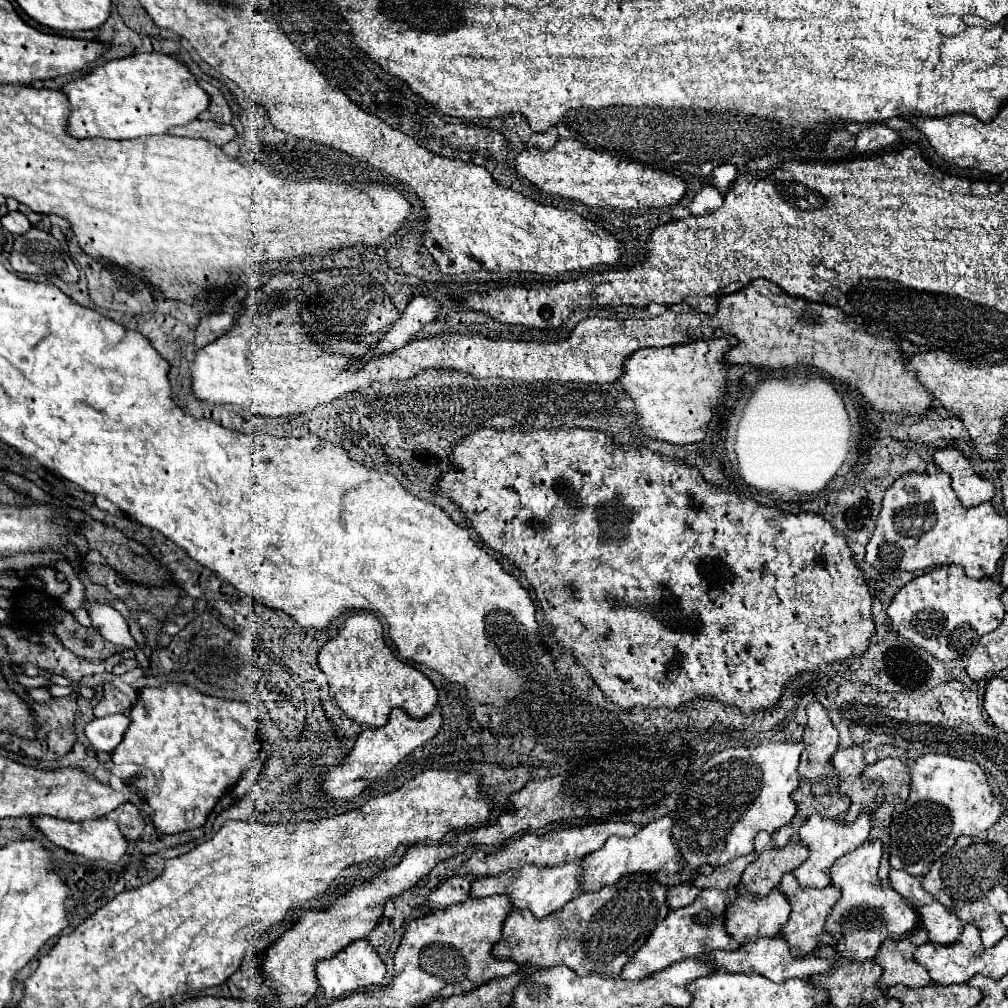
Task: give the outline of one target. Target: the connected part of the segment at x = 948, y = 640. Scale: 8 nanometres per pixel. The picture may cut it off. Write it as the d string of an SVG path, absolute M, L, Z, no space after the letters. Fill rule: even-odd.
M941 566L939 570L921 574L907 582L893 598L887 608L887 616L891 624L897 628L897 634L921 646L937 660L957 660L967 658L979 638L991 630L995 630L1005 614L1005 608L999 600L1003 588L991 578L969 578L961 566Z

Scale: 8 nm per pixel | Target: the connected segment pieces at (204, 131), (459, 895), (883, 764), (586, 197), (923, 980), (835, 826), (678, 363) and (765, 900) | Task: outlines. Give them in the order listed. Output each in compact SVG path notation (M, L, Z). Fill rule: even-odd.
M197 119L191 124L177 126L177 128L169 130L169 134L187 136L187 138L205 138L217 146L223 146L235 138L235 128L233 128L233 124L216 124Z
M453 876L453 878L449 878L445 884L441 884L435 892L429 894L427 910L437 912L437 910L445 910L451 904L465 902L469 898L471 880L473 880L473 876L465 876L465 878Z
M883 758L865 768L863 780L867 782L869 778L911 778L911 776L909 766L899 758Z
M560 137L549 152L527 148L515 159L515 168L537 188L579 200L589 207L605 206L629 211L661 208L661 204L679 202L685 194L685 182L681 178L632 160L622 160L607 154L607 151L588 148L573 138Z
M917 928L911 936L903 940L885 940L879 948L875 960L883 966L883 976L879 980L881 988L889 988L893 984L905 986L925 986L931 984L929 972L915 962L913 952L929 942L929 932L925 928Z
M863 810L853 824L845 824L843 820L837 818L821 818L821 814L813 814L807 818L807 822L799 828L797 840L805 844L811 850L811 856L801 864L793 874L801 882L801 886L811 886L811 888L825 888L831 884L831 866L837 858L841 858L845 852L861 846L871 832L871 810Z
M717 338L633 352L623 366L619 382L635 404L637 430L649 430L653 432L653 438L669 444L701 442L713 408L721 400L721 390L725 390L725 366L721 362L731 346L735 346L735 340Z
M773 888L763 898L753 894L739 896L725 912L725 926L739 944L745 944L757 936L777 936L789 914L789 898L779 888Z

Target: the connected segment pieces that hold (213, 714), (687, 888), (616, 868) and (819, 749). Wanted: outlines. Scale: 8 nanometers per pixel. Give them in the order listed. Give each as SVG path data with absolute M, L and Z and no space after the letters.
M171 682L171 684L167 684L167 686L157 686L157 688L149 686L149 688L139 690L137 702L135 702L135 704L131 706L131 710L129 710L129 726L127 726L127 730L125 730L125 734L123 734L123 740L121 740L121 744L117 746L117 750L113 750L113 756L105 762L105 768L107 768L111 774L119 776L121 780L129 780L131 776L141 776L141 778L133 778L133 780L135 780L135 786L137 786L137 788L141 788L141 790L147 792L145 802L153 808L153 822L155 822L155 828L157 828L159 832L163 832L163 834L177 834L177 832L183 832L183 830L191 830L191 828L203 826L207 814L213 810L215 802L223 796L223 792L225 792L227 788L231 788L228 789L230 791L229 793L237 796L235 797L236 800L246 795L248 790L245 790L245 787L250 787L252 785L241 784L242 778L243 781L245 781L245 778L251 778L250 774L246 774L245 769L252 769L252 773L254 772L255 784L257 778L259 778L259 772L261 772L261 768L263 768L265 758L267 758L267 754L265 754L265 748L263 748L263 744L261 744L261 722L259 722L259 718L257 718L257 708L255 708L255 706L251 706L251 704L247 704L247 702L241 702L241 700L215 698L215 696L209 696L209 694L199 692L195 686L183 686L183 684Z
M685 882L685 884L677 884L669 890L669 896L667 896L667 902L669 902L669 908L683 908L687 904L691 904L697 896L699 896L701 888L693 886L691 882Z
M667 814L659 820L649 822L643 826L635 836L631 838L621 838L621 836L611 836L605 846L597 852L587 854L585 858L585 878L581 880L581 888L587 892L601 890L605 884L617 882L621 876L631 874L631 872L679 872L681 866L681 854L677 854L677 842L673 842L673 816Z
M813 700L807 706L809 724L805 726L803 740L805 750L799 764L799 774L805 780L837 786L837 770L833 770L833 754L839 750L839 732L835 730L829 710L819 700Z

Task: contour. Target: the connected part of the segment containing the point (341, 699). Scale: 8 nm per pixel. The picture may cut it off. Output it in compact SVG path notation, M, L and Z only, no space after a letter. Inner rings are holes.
M369 612L351 614L343 622L339 634L319 650L319 668L327 674L331 696L341 710L351 720L373 728L385 726L393 708L403 708L411 718L425 718L437 706L437 690L431 680L397 658L385 642L379 618Z

